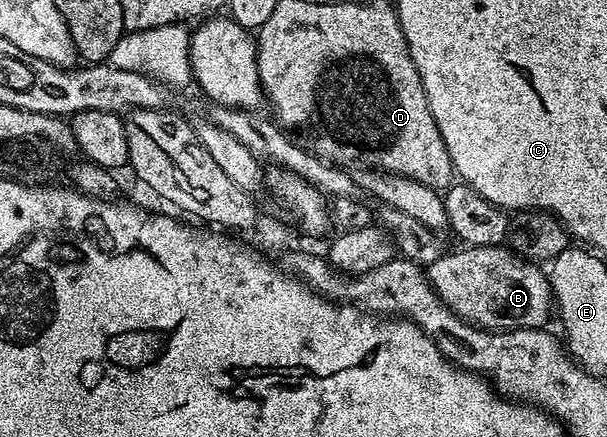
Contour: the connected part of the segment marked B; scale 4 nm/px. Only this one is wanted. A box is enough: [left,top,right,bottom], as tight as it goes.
[426,245,553,330]

